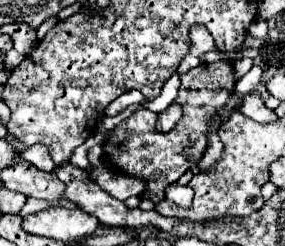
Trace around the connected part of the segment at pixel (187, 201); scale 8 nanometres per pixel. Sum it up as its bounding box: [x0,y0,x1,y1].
[165,185,193,207]

